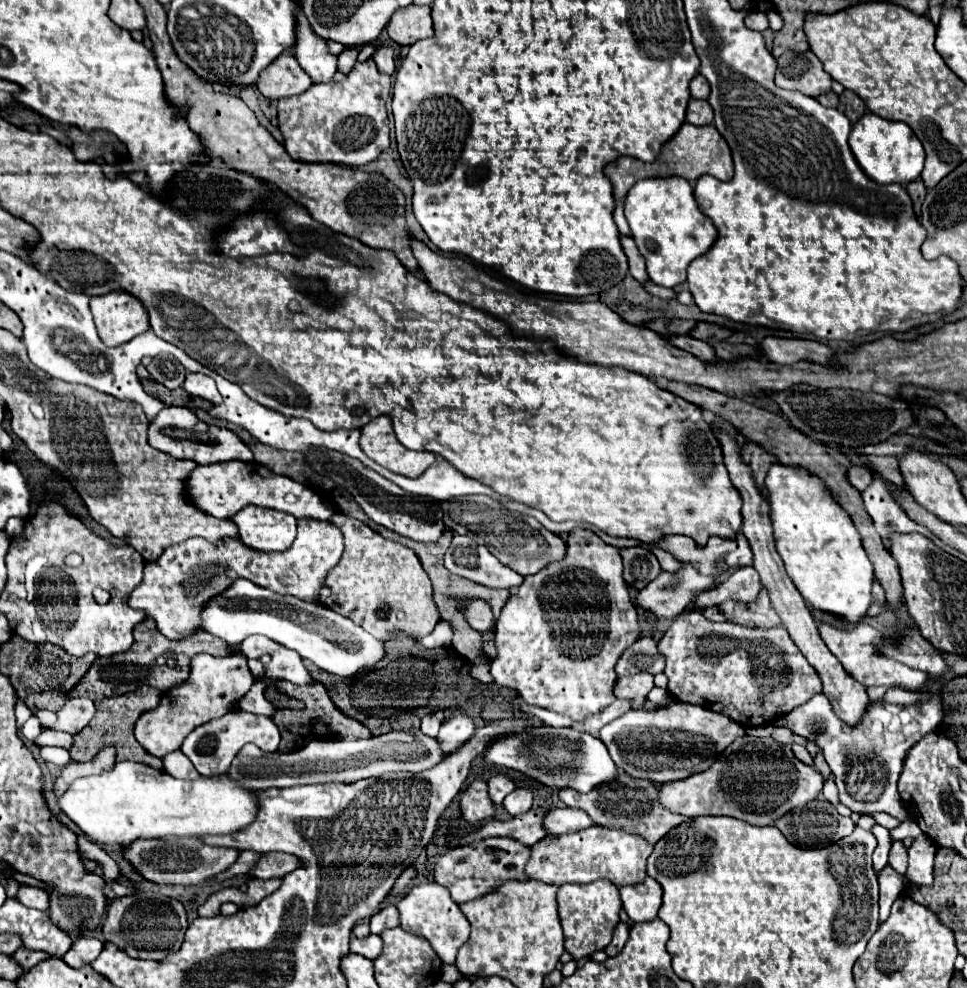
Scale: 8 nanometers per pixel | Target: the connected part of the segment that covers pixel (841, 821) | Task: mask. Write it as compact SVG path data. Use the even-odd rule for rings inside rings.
M819 795L811 805L793 809L775 821L775 827L797 847L819 849L853 833L851 817L837 813L835 805Z

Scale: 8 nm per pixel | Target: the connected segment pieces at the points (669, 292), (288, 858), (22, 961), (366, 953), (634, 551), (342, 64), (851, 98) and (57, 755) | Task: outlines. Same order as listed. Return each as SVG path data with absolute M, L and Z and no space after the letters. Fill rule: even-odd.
M651 280L647 281L644 284L644 288L650 294L657 296L662 299L673 299L677 297L677 294L674 292L673 289L664 288L662 286L656 285Z
M265 853L261 861L255 865L251 871L253 877L257 879L273 879L273 877L285 877L287 873L301 869L301 861L295 855L289 853Z
M19 947L11 957L19 963L21 969L31 969L31 967L35 967L39 961L47 959L45 953L35 953L35 951L29 951L29 949L23 949L23 947Z
M369 935L365 937L363 941L357 939L357 937L351 937L351 951L363 955L363 957L369 957L369 959L375 959L379 957L379 953L383 951L383 939L379 935Z
M645 547L621 549L621 557L625 565L623 579L627 585L635 589L643 589L643 585L651 583L661 573L661 565L657 557Z
M347 47L341 55L339 55L339 71L341 73L349 73L357 61L357 49L355 47Z
M843 91L843 93L839 95L839 99L841 99L841 103L839 103L839 111L845 113L847 119L849 119L851 123L859 121L859 119L867 113L867 107L865 107L863 99L857 97L853 91Z
M41 747L41 757L43 757L47 763L59 765L59 767L65 767L65 765L71 761L69 751L63 749L63 747Z

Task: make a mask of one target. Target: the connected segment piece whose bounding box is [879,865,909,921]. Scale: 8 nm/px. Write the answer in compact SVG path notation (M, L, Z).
M889 865L883 867L879 871L879 921L885 921L889 917L889 909L893 905L893 901L903 895L903 891L907 889L907 877L899 875L897 871L893 871Z

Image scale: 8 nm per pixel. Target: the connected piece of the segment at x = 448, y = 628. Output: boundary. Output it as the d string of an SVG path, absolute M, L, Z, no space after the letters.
M441 619L437 623L437 627L429 635L425 635L425 637L421 637L417 641L423 647L427 647L427 649L435 649L435 647L449 647L451 645L451 639L453 639L453 625L449 621L443 621Z

